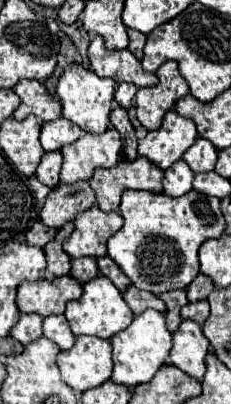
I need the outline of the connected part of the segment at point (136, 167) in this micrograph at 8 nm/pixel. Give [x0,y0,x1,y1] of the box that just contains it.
[88,156,164,212]

